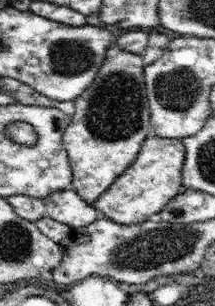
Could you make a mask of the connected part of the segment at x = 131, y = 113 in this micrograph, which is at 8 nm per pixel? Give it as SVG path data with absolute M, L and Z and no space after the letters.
M116 42L109 45L107 56L97 71L91 86L74 100L75 113L63 132L63 146L72 170L71 188L89 205L96 203L126 168L137 158L141 144L151 134L150 108L146 97L143 58L139 54L123 50Z

